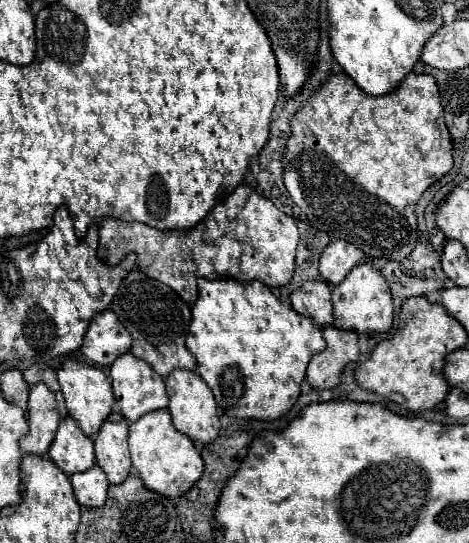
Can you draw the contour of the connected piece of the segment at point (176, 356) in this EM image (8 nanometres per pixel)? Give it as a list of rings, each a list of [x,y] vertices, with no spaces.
[[[131,271],[131,275],[125,277],[117,297],[113,299],[111,311],[115,311],[123,327],[131,331],[131,353],[137,359],[145,359],[161,377],[167,377],[173,369],[195,369],[195,357],[185,347],[191,309],[173,289],[155,279],[149,279],[141,271]]]

